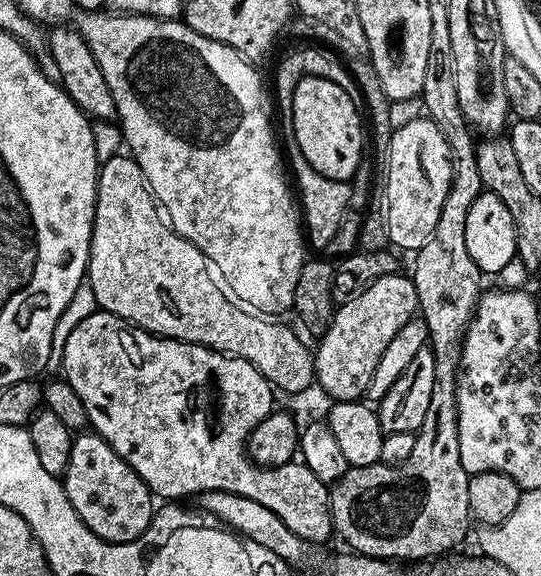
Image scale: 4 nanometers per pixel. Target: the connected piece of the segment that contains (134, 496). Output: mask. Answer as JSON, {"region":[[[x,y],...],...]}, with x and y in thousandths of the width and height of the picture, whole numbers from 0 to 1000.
{"region":[[[152,748],[137,759],[126,790],[126,811],[113,837],[133,880],[139,882],[140,894],[185,936],[201,939],[205,946],[227,946],[248,939],[255,932],[262,932],[270,918],[279,917],[283,905],[277,903],[285,898],[285,875],[288,875],[285,858],[270,844],[266,832],[259,832],[259,825],[251,825],[251,818],[244,818],[244,811],[237,811],[237,804],[229,804],[229,797],[222,797],[222,790],[214,790],[209,776],[183,752]]]}

